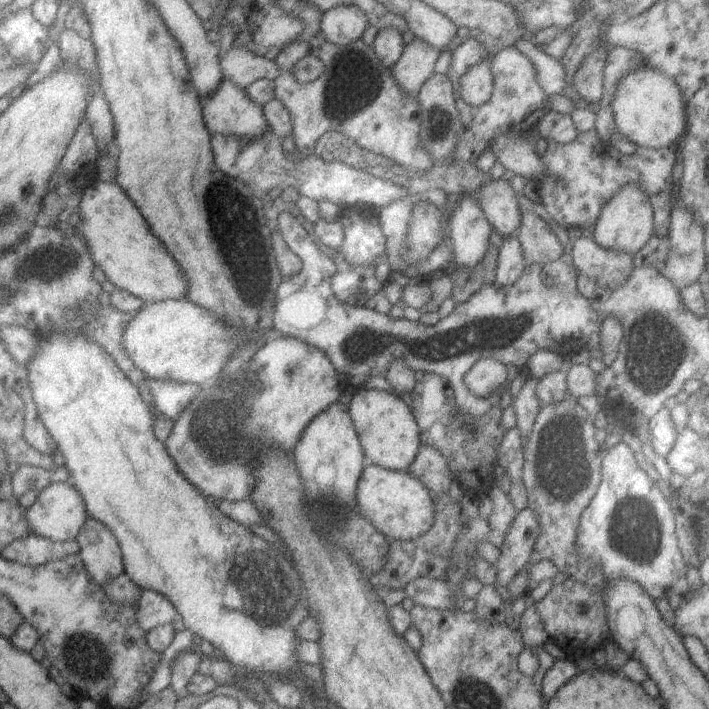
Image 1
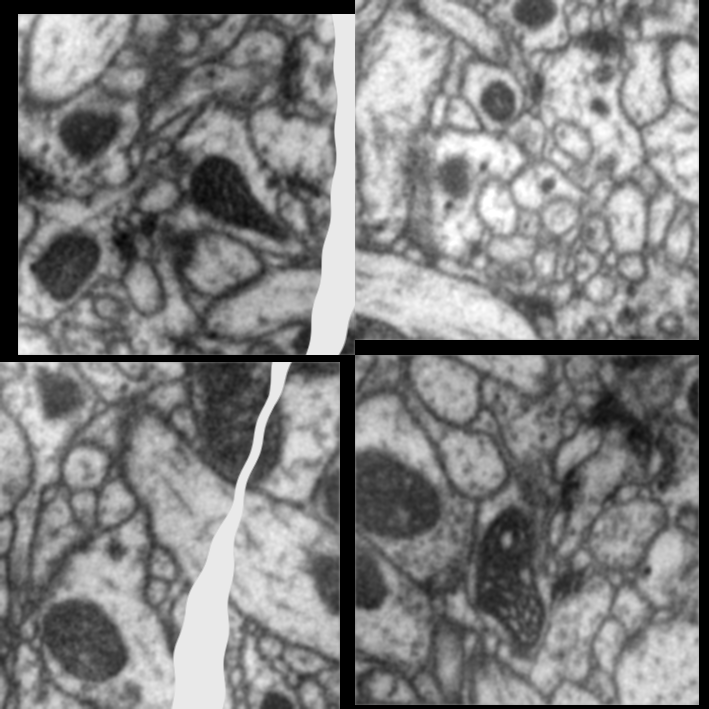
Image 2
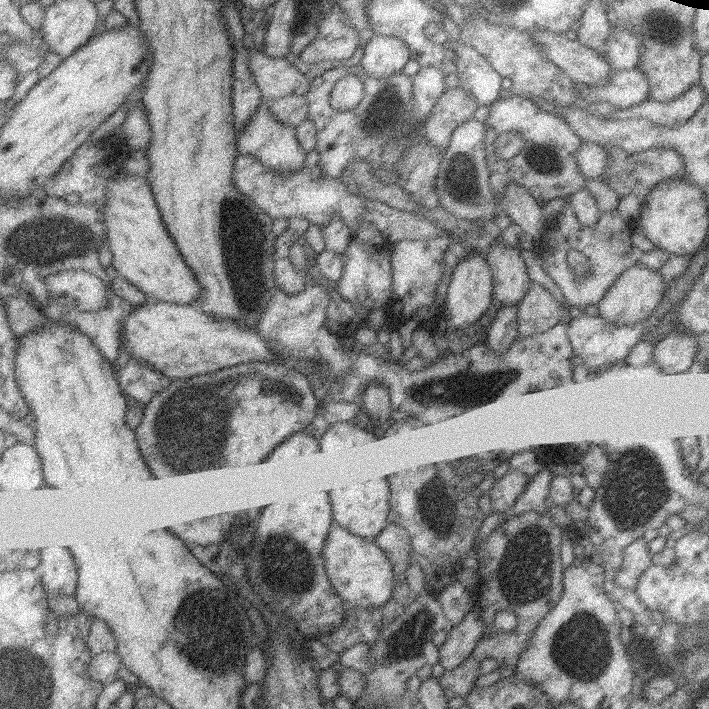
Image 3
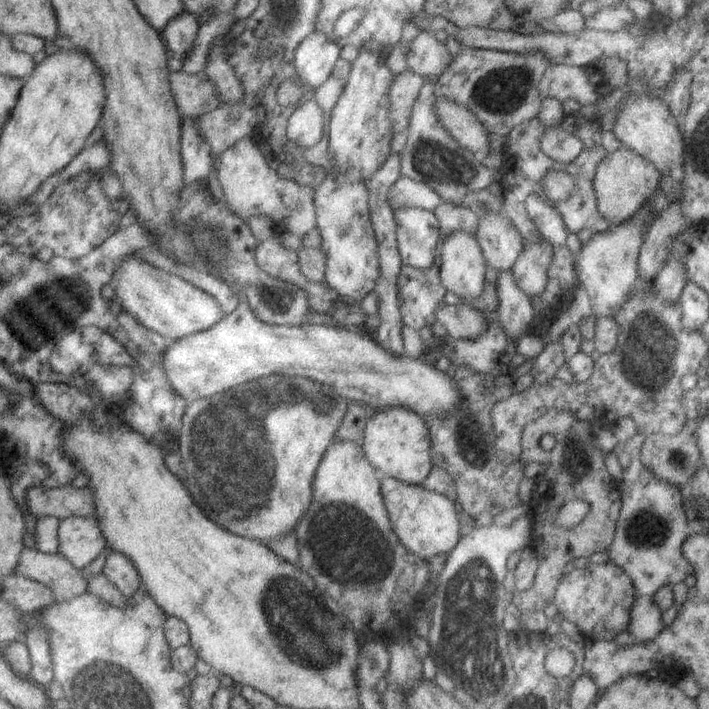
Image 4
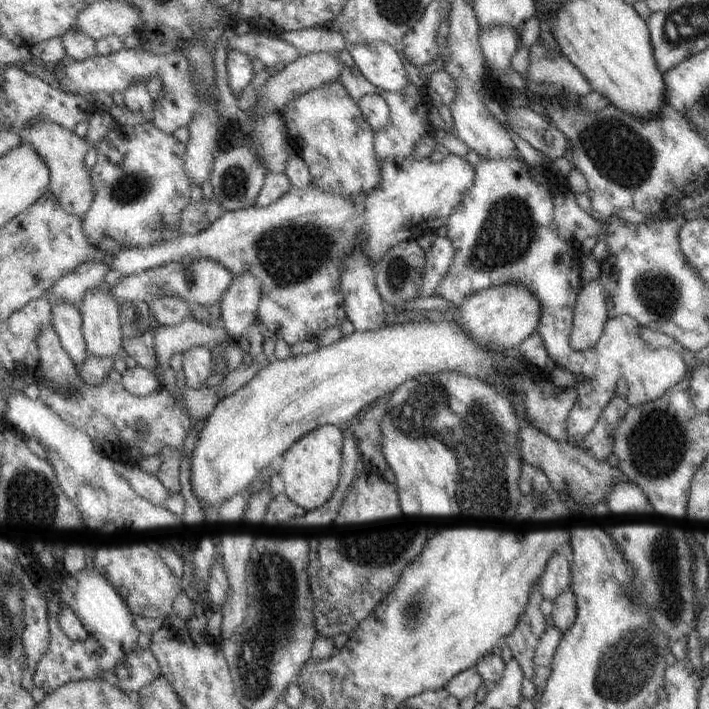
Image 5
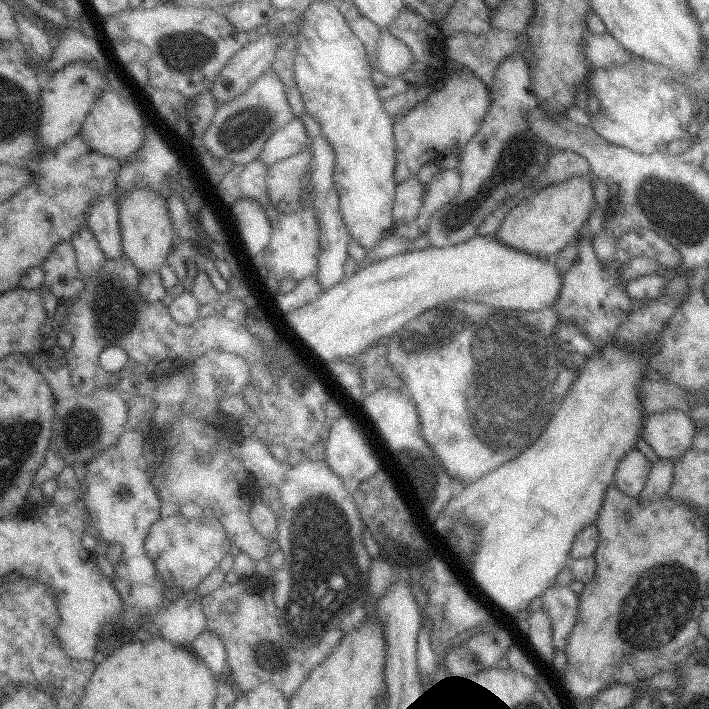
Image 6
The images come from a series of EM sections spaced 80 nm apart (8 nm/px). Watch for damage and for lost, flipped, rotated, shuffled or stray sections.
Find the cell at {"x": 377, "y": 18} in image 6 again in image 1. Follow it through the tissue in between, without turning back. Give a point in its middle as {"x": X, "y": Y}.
{"x": 345, "y": 23}

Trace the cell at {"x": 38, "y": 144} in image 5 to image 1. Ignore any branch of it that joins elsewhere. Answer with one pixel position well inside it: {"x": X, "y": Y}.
{"x": 625, "y": 224}

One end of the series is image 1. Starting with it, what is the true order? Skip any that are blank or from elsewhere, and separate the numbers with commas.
1, 3, 4, 6, 2, 5

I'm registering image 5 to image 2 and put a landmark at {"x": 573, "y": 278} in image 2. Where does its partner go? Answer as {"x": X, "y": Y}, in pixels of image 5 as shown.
{"x": 164, "y": 370}

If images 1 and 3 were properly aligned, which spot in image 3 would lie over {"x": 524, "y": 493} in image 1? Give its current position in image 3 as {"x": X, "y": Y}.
{"x": 484, "y": 588}

